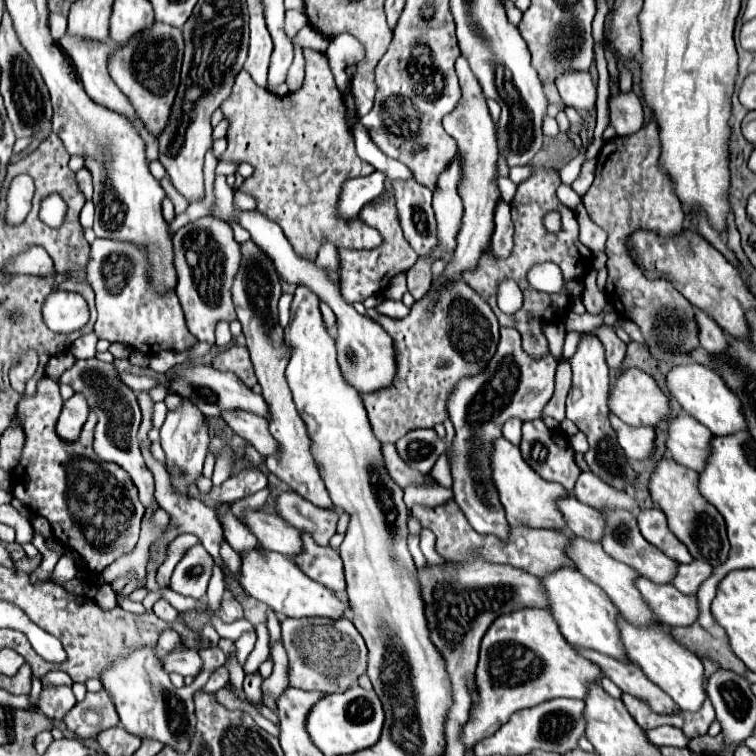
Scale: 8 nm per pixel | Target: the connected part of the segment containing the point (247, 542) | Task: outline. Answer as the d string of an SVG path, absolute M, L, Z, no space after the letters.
M227 511L227 513L221 517L221 525L223 525L223 531L225 531L225 541L227 541L237 553L243 551L245 547L251 549L253 545L257 545L255 535L253 535L231 511Z

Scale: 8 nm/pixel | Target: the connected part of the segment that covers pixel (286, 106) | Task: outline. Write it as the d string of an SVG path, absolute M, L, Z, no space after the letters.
M305 48L303 55L305 59L303 87L285 97L273 95L267 89L259 87L251 79L251 75L245 73L243 69L237 73L229 99L221 103L221 111L229 121L229 127L227 127L229 145L227 145L227 151L219 157L219 161L253 165L255 173L249 177L251 181L245 179L245 183L241 185L241 191L251 193L257 199L257 209L285 231L285 237L289 239L297 255L303 255L305 259L313 261L323 241L331 241L335 243L335 247L373 249L383 243L383 235L375 227L369 227L359 219L355 219L353 223L343 223L335 217L337 197L341 193L343 183L350 178L369 175L375 169L361 161L355 153L355 143L353 143L353 137L349 135L347 121L345 121L345 105L335 85L335 77L331 73L325 53Z

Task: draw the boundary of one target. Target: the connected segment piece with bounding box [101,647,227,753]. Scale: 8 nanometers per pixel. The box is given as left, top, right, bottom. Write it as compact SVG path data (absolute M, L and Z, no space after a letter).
M137 647L125 657L117 657L105 671L101 671L101 683L113 699L113 705L121 725L137 737L151 737L163 745L171 745L175 751L185 753L189 749L189 739L195 731L195 707L193 693L200 690L212 673L223 666L227 656L218 647L199 651L204 665L194 682L181 688L171 687L169 675L161 667L161 657L155 647Z

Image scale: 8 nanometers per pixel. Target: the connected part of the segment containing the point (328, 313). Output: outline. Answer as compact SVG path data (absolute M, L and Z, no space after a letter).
M321 303L321 313L323 313L323 321L325 321L325 327L327 327L329 335L337 337L337 319L335 319L335 313L325 303Z

